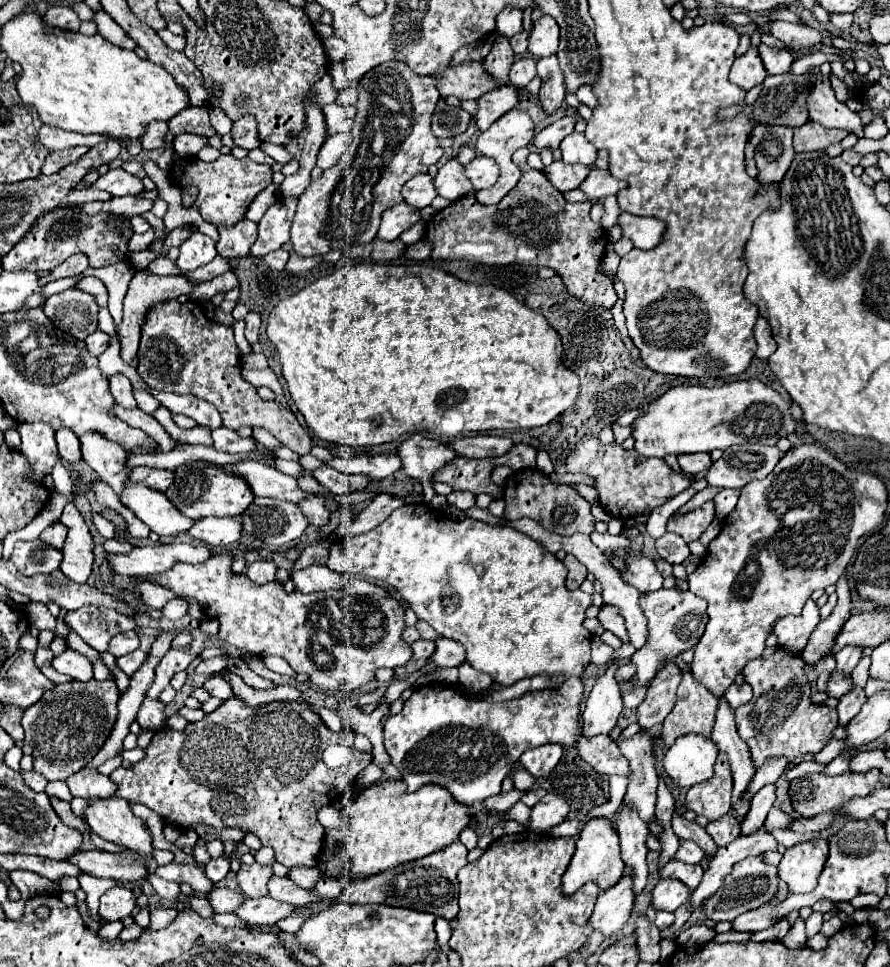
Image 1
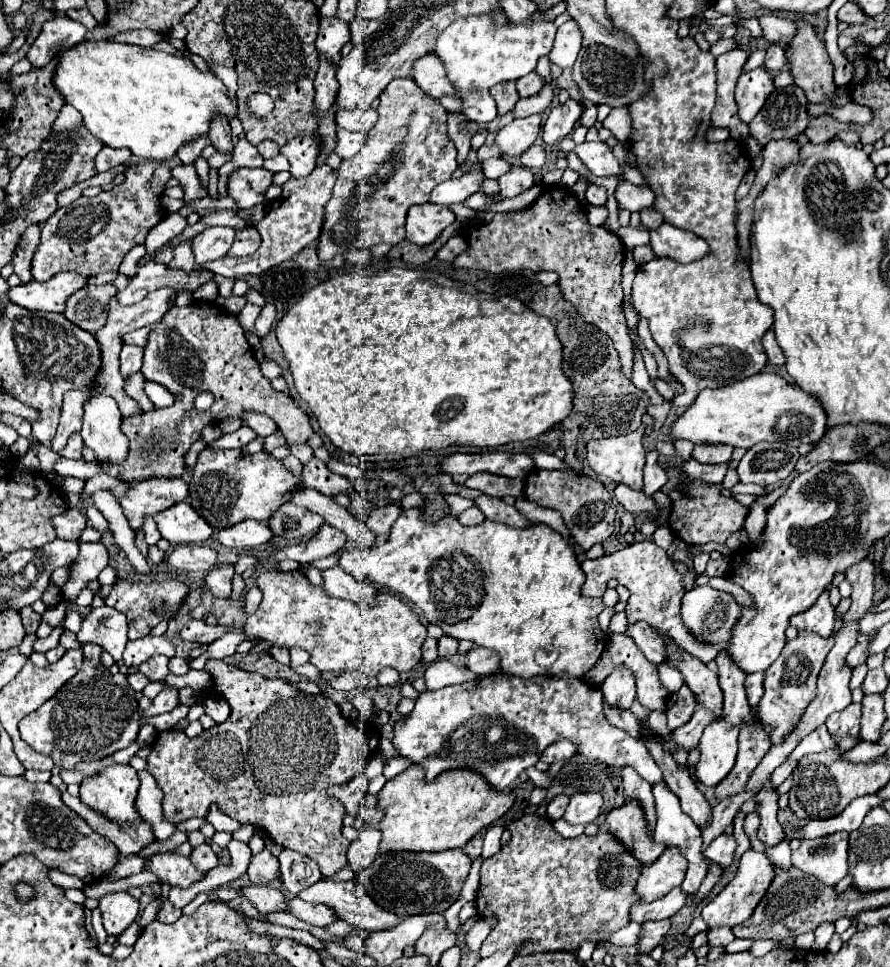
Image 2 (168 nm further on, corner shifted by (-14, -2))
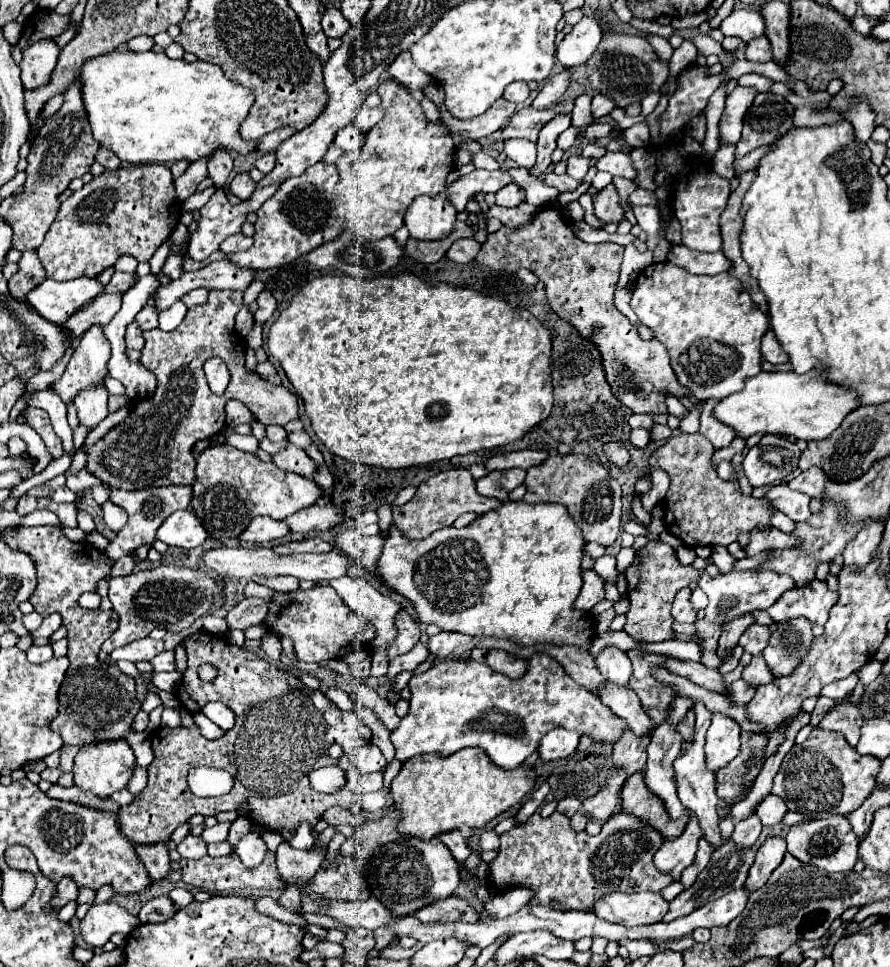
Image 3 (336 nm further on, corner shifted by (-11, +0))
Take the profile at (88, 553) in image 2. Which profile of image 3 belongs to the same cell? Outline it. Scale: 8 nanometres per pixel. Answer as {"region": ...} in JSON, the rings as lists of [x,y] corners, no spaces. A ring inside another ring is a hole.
{"region":[[[58,613],[48,615],[43,619],[41,626],[36,631],[32,632],[32,637],[49,638],[61,625],[62,619]]]}

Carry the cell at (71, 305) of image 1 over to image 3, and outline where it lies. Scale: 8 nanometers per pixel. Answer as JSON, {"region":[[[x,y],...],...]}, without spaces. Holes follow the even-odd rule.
{"region":[[[114,273],[112,275],[112,291],[114,293],[126,293],[128,289],[132,289],[136,285],[136,281],[138,281],[136,273]]]}

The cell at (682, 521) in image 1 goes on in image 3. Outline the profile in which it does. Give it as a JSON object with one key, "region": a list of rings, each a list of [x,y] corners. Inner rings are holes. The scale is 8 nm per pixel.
{"region":[[[680,433],[670,437],[650,455],[650,465],[662,467],[670,477],[670,489],[664,497],[664,523],[668,531],[678,537],[686,547],[728,547],[742,531],[750,533],[754,529],[772,527],[772,503],[768,499],[754,499],[750,495],[742,495],[738,481],[720,479],[710,463],[712,453],[712,443],[704,435]]]}

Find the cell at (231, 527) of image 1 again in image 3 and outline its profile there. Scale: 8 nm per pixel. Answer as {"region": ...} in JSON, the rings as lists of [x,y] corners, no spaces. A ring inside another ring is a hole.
{"region":[[[256,517],[252,519],[250,527],[240,535],[240,541],[248,543],[270,543],[274,539],[282,539],[290,533],[286,521],[276,521],[272,517]]]}

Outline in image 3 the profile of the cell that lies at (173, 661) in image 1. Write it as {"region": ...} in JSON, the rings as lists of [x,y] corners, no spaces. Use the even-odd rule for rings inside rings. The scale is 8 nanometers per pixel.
{"region":[[[162,651],[160,655],[156,655],[152,659],[152,667],[154,667],[154,671],[174,671],[176,669],[174,651]]]}

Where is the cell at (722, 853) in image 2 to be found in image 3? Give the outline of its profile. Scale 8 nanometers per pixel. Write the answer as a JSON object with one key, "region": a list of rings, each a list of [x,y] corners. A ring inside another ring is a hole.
{"region":[[[754,813],[754,815],[750,815],[748,819],[742,819],[736,825],[732,841],[738,843],[738,845],[742,845],[742,847],[750,847],[750,845],[754,845],[758,841],[760,833],[762,833],[762,823],[760,823],[760,819]]]}

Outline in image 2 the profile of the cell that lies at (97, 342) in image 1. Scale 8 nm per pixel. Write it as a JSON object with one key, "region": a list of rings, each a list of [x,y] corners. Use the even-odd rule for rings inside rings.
{"region":[[[143,327],[143,329],[131,331],[131,333],[123,335],[123,343],[127,343],[127,345],[139,345],[139,347],[145,347],[145,345],[147,345],[147,337],[149,337],[149,331],[151,331],[151,327]]]}

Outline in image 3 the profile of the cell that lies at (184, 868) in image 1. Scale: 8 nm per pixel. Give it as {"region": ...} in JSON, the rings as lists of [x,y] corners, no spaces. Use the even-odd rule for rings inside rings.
{"region":[[[188,835],[178,843],[178,853],[184,859],[200,859],[206,855],[206,843],[202,841],[202,837]]]}

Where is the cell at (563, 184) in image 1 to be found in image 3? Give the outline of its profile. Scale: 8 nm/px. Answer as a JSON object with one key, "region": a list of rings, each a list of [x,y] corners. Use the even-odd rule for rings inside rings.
{"region":[[[608,185],[606,189],[598,191],[594,195],[594,211],[596,211],[596,217],[604,223],[620,223],[624,219],[624,211],[620,209],[620,197],[616,193],[616,187],[614,185]]]}

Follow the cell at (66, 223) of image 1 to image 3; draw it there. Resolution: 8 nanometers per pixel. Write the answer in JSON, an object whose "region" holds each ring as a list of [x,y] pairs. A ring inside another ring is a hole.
{"region":[[[130,165],[116,171],[104,171],[72,193],[60,207],[42,245],[36,249],[46,273],[54,281],[70,281],[76,277],[96,277],[106,267],[112,267],[120,255],[132,255],[138,261],[150,261],[154,251],[168,241],[172,229],[180,221],[180,201],[174,195],[172,173],[166,165]]]}

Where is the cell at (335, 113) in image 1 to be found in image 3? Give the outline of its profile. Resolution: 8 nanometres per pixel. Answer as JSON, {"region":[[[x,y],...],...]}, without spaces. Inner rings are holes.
{"region":[[[362,107],[360,109],[360,113],[358,113],[358,117],[356,117],[356,125],[362,129],[362,131],[370,131],[380,119],[384,117],[384,111],[382,111],[382,107],[376,107],[376,109],[370,109],[370,107]]]}

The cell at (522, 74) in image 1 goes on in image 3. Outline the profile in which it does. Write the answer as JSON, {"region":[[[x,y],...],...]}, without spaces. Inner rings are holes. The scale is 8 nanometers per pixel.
{"region":[[[516,81],[516,83],[512,83],[512,85],[506,87],[506,91],[504,91],[502,97],[504,97],[506,101],[512,101],[512,103],[516,103],[516,105],[522,105],[522,103],[528,99],[528,95],[530,95],[528,85],[522,83],[522,81]]]}

